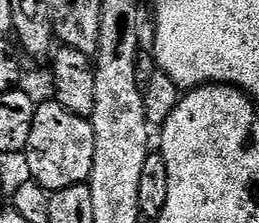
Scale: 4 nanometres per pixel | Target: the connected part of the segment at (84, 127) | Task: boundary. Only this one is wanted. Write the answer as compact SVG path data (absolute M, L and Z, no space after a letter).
M51 98L46 104L38 103L35 122L31 126L31 138L27 138L24 152L31 166L33 179L50 193L63 190L67 186L84 184L92 177L95 162L95 133L92 123L84 116L77 116L72 110L58 103L56 99Z

